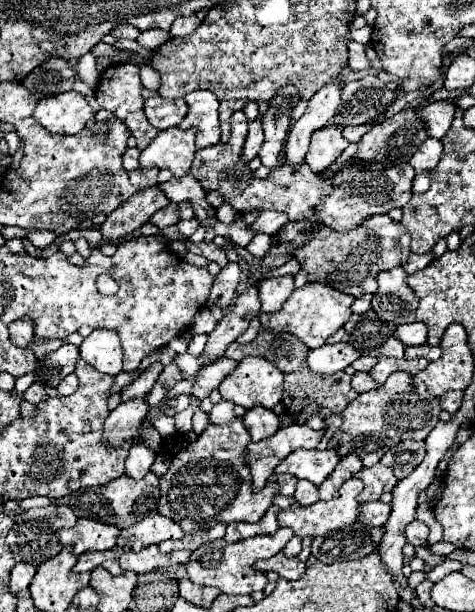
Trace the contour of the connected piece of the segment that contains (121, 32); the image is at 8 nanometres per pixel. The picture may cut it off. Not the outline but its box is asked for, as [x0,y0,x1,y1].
[111,24,141,40]

